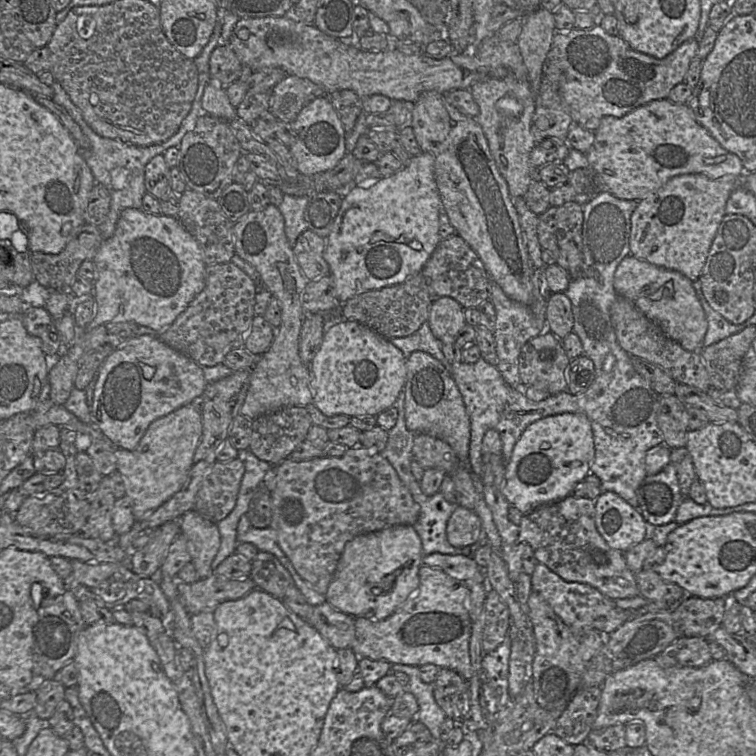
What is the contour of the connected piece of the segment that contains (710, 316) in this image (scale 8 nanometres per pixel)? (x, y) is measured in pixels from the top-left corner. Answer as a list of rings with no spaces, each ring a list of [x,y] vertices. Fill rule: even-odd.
[[[699,280],[693,281],[693,287],[708,321],[707,332],[703,340],[703,348],[729,337],[735,331],[739,331],[739,328],[750,326],[750,319],[742,324],[733,324],[712,309],[703,295]]]

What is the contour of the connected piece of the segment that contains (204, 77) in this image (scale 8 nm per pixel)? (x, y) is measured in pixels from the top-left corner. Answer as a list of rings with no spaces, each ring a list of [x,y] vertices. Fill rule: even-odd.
[[[221,7],[218,8],[217,21],[210,40],[201,51],[201,53],[194,59],[198,70],[197,93],[192,103],[191,110],[183,119],[178,131],[172,137],[162,143],[157,143],[149,146],[137,146],[128,142],[124,142],[120,139],[112,139],[102,136],[97,131],[95,131],[86,122],[86,120],[83,121],[82,124],[78,123],[81,130],[89,140],[89,148],[83,148],[80,150],[80,155],[86,161],[96,180],[96,183],[103,184],[109,190],[111,195],[110,209],[107,214],[107,218],[101,226],[98,226],[100,228],[103,241],[113,236],[120,214],[124,209],[142,209],[143,197],[147,193],[145,184],[145,169],[147,164],[155,156],[163,154],[169,147],[179,146],[186,133],[194,129],[197,119],[200,116],[206,114],[206,112],[201,112],[202,96],[204,94],[204,89],[210,79],[210,57],[213,50],[220,44],[220,37],[224,24],[224,15],[227,10],[228,9]]]

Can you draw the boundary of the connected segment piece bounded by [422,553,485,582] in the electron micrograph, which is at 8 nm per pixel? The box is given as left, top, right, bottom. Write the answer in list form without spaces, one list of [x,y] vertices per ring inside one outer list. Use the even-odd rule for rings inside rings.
[[[432,553],[424,555],[422,564],[432,568],[439,568],[460,582],[471,580],[478,574],[485,576],[484,571],[472,558],[465,557],[461,554]]]

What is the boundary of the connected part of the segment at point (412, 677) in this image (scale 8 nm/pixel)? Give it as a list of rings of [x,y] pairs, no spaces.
[[[391,664],[391,671],[401,671],[407,675],[407,689],[414,695],[418,704],[415,720],[424,724],[435,739],[439,739],[440,727],[446,716],[434,699],[433,684],[424,683],[415,666]]]

